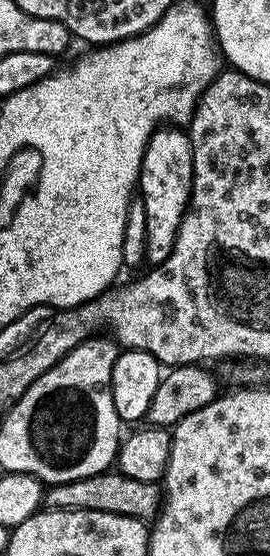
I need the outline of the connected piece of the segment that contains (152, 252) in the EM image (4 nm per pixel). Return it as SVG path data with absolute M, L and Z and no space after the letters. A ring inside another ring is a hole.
M159 127L150 136L150 142L146 144L140 178L140 196L144 203L144 215L146 216L146 259L151 266L159 265L161 261L168 259L168 255L174 250L178 228L190 204L193 174L194 149L190 146L189 132L178 127Z

